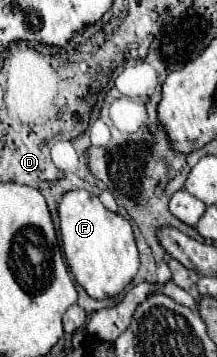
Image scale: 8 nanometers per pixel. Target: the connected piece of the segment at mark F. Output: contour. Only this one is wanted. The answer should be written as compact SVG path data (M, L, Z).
M86 190L66 192L58 206L58 218L64 242L64 256L76 282L94 300L106 300L122 294L122 290L132 282L140 266L130 222L120 214L106 210L98 196Z

